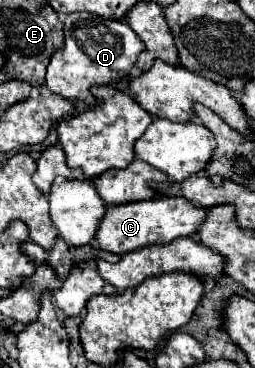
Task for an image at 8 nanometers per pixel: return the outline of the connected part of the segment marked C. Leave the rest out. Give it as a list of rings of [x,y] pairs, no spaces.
[[[156,196],[150,200],[140,200],[136,204],[134,202],[116,204],[116,206],[108,206],[104,218],[100,220],[94,240],[106,252],[126,254],[148,244],[168,244],[174,238],[190,236],[198,230],[204,216],[206,216],[204,208],[194,206],[182,196]]]

